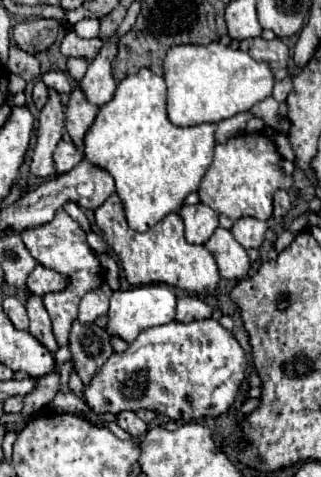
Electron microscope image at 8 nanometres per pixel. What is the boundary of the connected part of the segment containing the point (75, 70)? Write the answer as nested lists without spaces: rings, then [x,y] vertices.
[[[74,57],[68,59],[68,73],[70,73],[70,77],[72,77],[74,81],[80,81],[80,79],[84,77],[86,69],[88,69],[86,59],[74,59]]]

